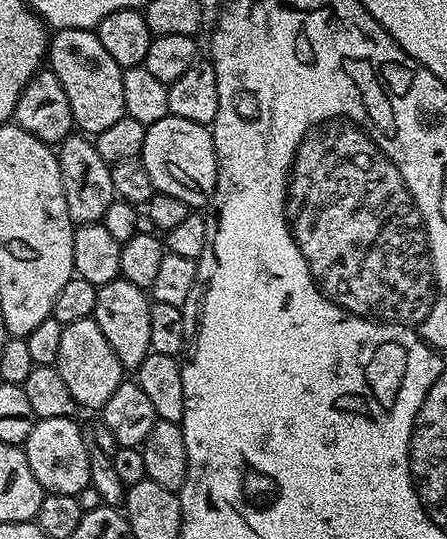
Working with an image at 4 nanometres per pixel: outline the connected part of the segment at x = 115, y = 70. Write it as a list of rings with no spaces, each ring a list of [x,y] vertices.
[[[61,28],[51,33],[48,41],[46,64],[50,71],[62,82],[62,90],[66,90],[66,98],[70,98],[72,123],[81,133],[98,134],[102,130],[110,130],[118,118],[122,118],[126,102],[122,99],[122,69],[110,54],[106,54],[106,46],[90,28]]]

